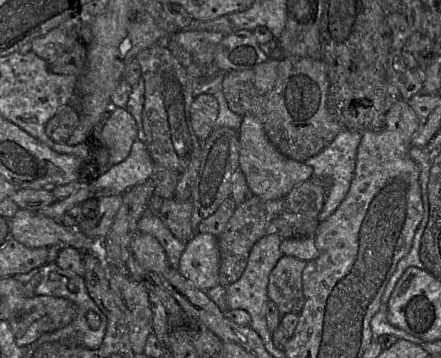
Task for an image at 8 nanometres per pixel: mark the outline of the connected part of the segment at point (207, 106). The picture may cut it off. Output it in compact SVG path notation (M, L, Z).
M214 95L195 97L190 108L191 126L199 141L206 140L215 129L218 112L219 106Z

